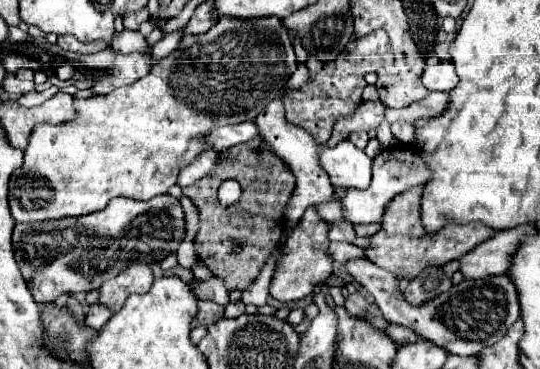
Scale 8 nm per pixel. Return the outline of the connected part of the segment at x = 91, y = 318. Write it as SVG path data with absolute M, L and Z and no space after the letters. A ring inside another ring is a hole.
M96 303L96 305L92 305L92 307L88 309L84 323L86 323L88 327L92 327L92 329L98 331L110 317L112 317L112 311L110 311L110 309L102 309L100 303Z

